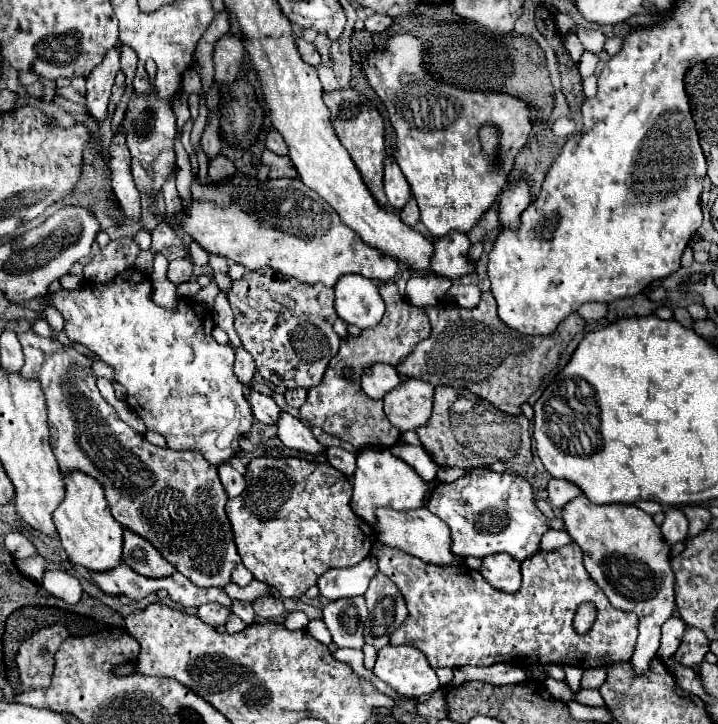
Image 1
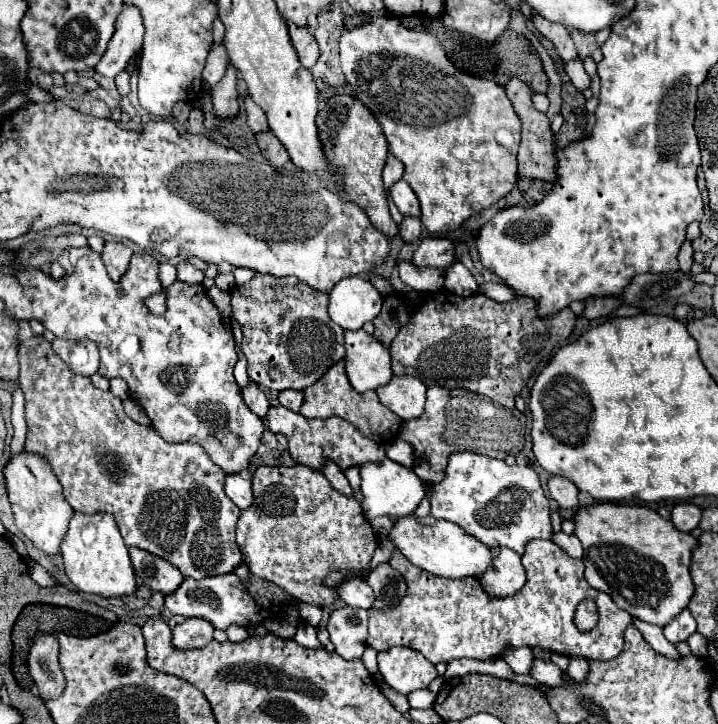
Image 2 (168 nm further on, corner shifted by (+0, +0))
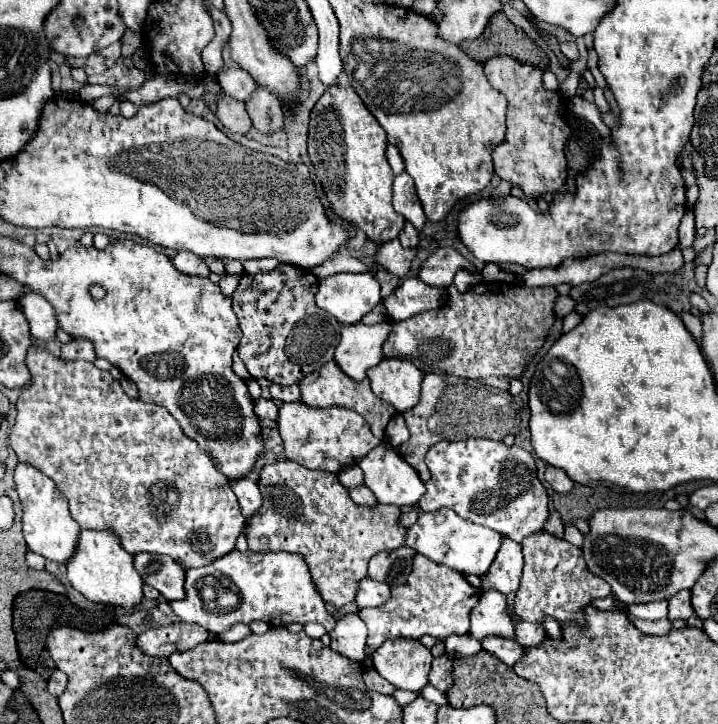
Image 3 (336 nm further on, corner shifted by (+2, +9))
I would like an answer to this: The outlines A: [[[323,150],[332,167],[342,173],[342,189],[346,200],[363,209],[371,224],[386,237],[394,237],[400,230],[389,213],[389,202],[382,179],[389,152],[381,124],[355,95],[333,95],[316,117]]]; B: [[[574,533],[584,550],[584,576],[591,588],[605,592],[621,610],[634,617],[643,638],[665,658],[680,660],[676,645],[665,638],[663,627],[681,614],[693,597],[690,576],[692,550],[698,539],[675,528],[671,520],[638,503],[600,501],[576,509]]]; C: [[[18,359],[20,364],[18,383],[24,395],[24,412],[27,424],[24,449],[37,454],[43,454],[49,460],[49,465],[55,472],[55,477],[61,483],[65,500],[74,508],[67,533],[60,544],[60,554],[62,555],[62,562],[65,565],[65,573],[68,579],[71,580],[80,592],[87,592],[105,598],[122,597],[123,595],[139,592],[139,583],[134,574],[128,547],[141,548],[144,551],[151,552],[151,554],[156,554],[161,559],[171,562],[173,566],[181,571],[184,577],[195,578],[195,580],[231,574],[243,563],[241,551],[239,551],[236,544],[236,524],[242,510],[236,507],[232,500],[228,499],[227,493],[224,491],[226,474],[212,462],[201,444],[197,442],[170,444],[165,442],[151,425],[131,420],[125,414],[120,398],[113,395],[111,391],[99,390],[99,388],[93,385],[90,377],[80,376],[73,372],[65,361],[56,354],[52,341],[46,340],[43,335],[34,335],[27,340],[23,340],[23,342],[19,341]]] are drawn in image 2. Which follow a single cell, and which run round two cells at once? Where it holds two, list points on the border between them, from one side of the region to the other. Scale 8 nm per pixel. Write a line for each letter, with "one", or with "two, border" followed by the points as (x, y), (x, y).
A: one
B: two, border (634, 619), (638, 618), (644, 622), (662, 627)
C: two, border (74, 510), (87, 513), (108, 511), (114, 517), (114, 522), (120, 536), (127, 547)

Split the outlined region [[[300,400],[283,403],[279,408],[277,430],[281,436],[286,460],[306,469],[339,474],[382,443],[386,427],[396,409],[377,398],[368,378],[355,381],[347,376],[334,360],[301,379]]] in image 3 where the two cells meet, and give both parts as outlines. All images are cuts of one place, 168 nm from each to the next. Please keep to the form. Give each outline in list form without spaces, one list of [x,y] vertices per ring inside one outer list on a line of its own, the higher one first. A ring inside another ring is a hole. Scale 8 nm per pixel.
[[[332,360],[325,363],[324,367],[319,368],[318,371],[301,379],[298,384],[300,387],[300,400],[305,405],[315,408],[340,406],[353,409],[356,413],[363,416],[372,434],[379,440],[384,440],[386,427],[391,417],[396,414],[396,409],[391,403],[387,403],[387,401],[383,401],[374,395],[368,378],[364,379],[364,381],[350,379],[349,376],[341,371],[337,363]]]
[[[301,400],[283,403],[279,408],[277,430],[281,436],[286,460],[299,463],[306,469],[339,474],[377,447],[382,440],[375,437],[363,416],[353,409],[333,406],[315,408],[305,405]]]

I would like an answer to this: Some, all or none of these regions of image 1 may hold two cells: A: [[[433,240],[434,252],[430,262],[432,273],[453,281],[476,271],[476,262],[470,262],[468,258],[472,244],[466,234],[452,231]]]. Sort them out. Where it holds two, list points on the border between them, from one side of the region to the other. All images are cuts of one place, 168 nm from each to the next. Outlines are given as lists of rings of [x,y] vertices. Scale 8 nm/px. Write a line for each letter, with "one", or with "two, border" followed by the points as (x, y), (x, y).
A: one

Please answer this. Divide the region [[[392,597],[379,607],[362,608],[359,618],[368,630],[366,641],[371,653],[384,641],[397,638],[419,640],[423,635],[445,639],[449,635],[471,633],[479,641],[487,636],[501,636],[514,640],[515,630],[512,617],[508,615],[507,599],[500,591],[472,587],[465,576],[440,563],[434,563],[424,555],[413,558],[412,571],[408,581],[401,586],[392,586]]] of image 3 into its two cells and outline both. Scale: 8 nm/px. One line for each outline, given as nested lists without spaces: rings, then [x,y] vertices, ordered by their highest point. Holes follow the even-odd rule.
[[[416,554],[408,581],[401,586],[392,586],[392,597],[387,603],[358,611],[359,618],[367,626],[366,644],[369,653],[389,639],[419,640],[423,635],[432,635],[444,640],[449,635],[468,633],[469,614],[479,601],[480,592],[480,588],[472,587],[459,571],[450,569],[447,565],[434,563],[424,555]]]
[[[481,591],[479,601],[469,614],[469,633],[479,641],[487,636],[501,636],[514,640],[515,630],[512,617],[508,615],[507,599],[500,591]]]

